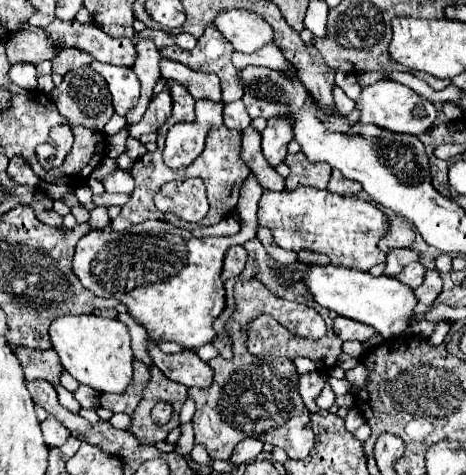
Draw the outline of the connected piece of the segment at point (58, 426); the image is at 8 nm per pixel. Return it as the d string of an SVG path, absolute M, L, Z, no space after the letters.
M52 417L44 419L40 427L42 427L42 433L44 433L44 439L46 439L48 447L60 447L70 437L68 429L62 423L58 423L56 419L52 419Z

